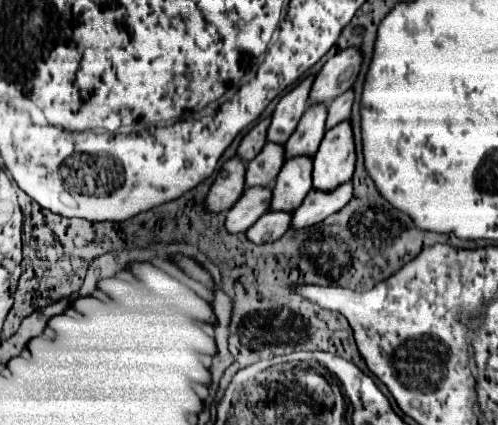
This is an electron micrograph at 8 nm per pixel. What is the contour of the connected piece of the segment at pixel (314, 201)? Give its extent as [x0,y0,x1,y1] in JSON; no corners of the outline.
[290,182,352,230]

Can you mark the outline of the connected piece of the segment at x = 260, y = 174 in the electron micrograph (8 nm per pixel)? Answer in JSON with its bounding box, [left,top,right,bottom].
[246,142,284,188]

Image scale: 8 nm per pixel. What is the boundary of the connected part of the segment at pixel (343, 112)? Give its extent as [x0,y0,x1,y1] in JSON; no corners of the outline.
[326,90,354,130]

